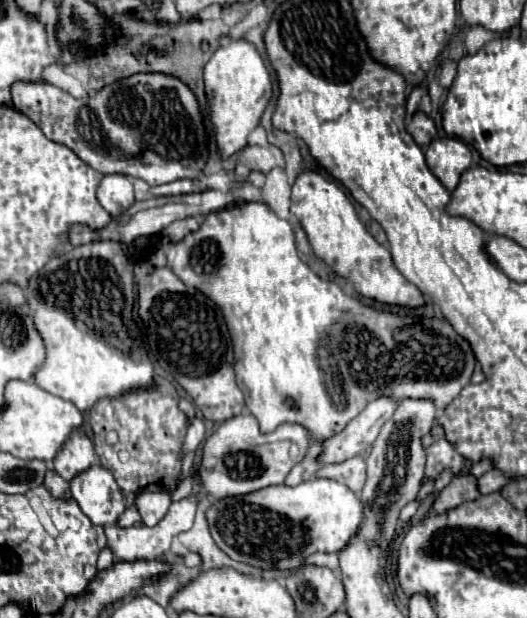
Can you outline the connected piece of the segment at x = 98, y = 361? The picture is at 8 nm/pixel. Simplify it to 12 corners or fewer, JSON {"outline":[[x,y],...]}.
{"outline":[[125,244],[51,258],[25,296],[43,390],[89,418],[155,388]]}

